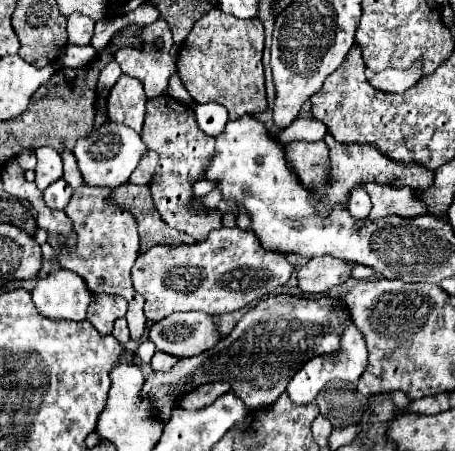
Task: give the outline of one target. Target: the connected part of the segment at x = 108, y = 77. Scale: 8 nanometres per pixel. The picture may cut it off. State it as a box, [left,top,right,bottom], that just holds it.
[97,61,121,107]

